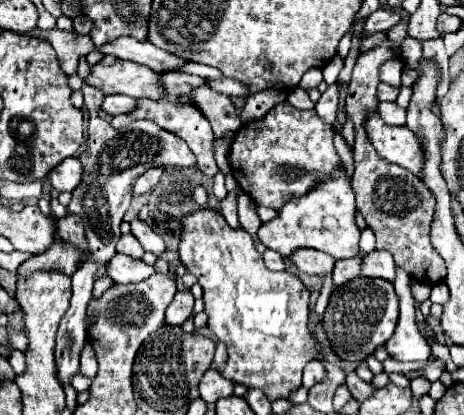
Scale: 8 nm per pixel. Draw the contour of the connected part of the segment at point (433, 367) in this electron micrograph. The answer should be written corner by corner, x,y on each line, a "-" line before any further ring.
435,357
430,364
424,367
421,366
419,370
413,370
413,372
409,372
409,374
405,374
405,376
407,376
407,378
415,378
415,376
424,374
424,376
432,383
440,379
444,369
445,363
441,359

